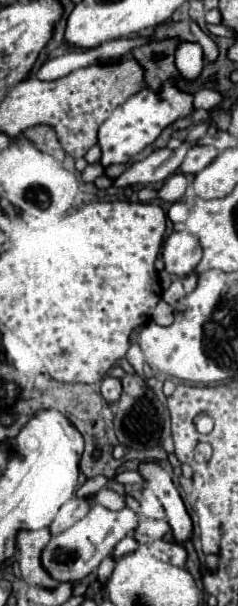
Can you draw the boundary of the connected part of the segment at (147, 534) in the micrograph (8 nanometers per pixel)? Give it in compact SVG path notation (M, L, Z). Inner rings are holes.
M142 519L140 525L134 531L134 539L138 543L150 543L154 539L162 539L168 531L166 521L154 521L154 519Z

